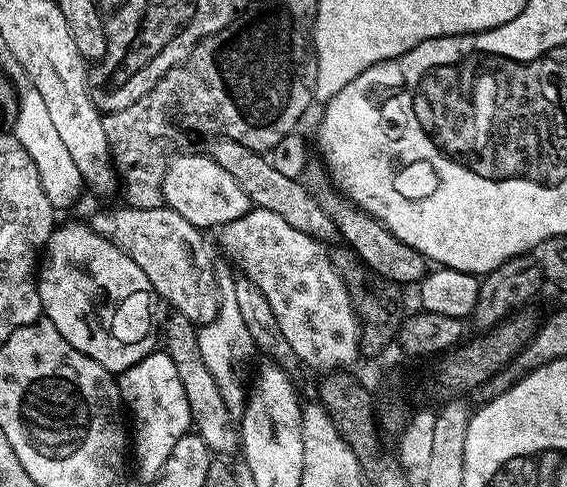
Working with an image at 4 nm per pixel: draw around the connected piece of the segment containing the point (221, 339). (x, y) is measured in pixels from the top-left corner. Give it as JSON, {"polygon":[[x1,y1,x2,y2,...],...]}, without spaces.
{"polygon":[[219,262,215,266,220,294,218,318,198,329,198,346,200,355,204,355,204,367,208,367,208,371,212,371,212,379,216,379,216,387,220,389,220,395,224,399,224,407,231,418,238,419,246,410,248,389,247,386,242,386,242,380,246,377,246,364,249,363,250,356,256,353,256,346,252,335,248,335,248,327,244,327,244,315,240,315,240,307,236,303,236,275,232,273,233,268,227,262,224,263]]}

